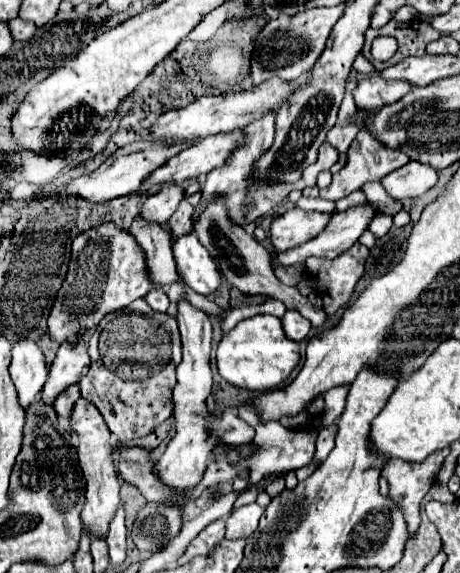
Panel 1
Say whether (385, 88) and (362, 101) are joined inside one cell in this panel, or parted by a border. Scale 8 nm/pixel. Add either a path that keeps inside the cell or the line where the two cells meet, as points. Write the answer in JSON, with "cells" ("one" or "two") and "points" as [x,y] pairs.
{"cells":"one","points":[[366,91]]}

